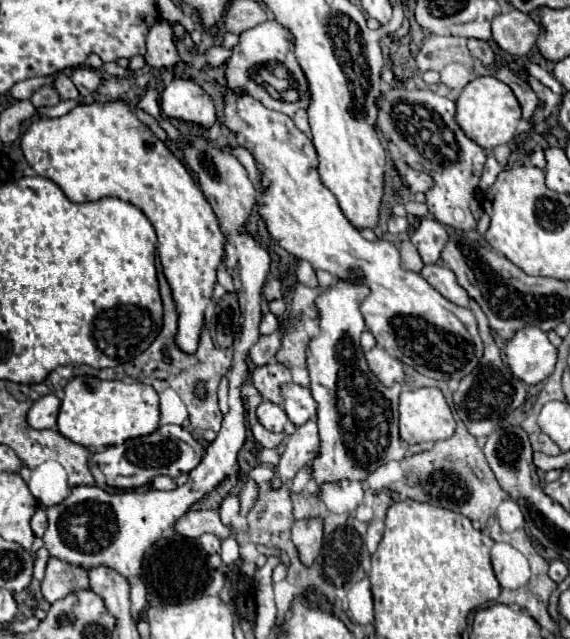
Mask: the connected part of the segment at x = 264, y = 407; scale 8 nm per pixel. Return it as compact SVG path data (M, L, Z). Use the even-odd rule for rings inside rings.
M264 400L256 408L256 416L258 416L258 422L270 432L282 432L282 426L288 422L286 412L280 406L276 406L276 404L268 402L268 400Z

